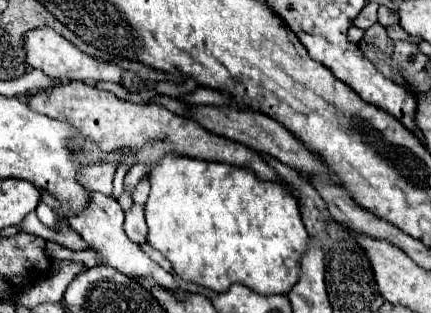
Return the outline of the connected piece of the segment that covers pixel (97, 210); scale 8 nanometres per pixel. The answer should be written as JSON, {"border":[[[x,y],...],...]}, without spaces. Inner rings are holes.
{"border":[[[91,192],[89,194],[89,208],[85,208],[85,212],[81,212],[81,216],[69,216],[67,224],[89,244],[91,250],[95,250],[95,252],[99,252],[103,256],[107,266],[117,268],[119,272],[123,272],[129,278],[149,276],[157,284],[161,284],[161,286],[169,288],[171,292],[175,292],[177,296],[185,294],[183,290],[177,288],[175,278],[169,272],[165,272],[159,264],[155,264],[135,242],[131,242],[127,238],[127,234],[123,232],[123,218],[125,218],[125,214],[123,214],[123,210],[121,210],[121,206],[119,206],[119,202],[115,198],[99,194],[99,192]]]}

